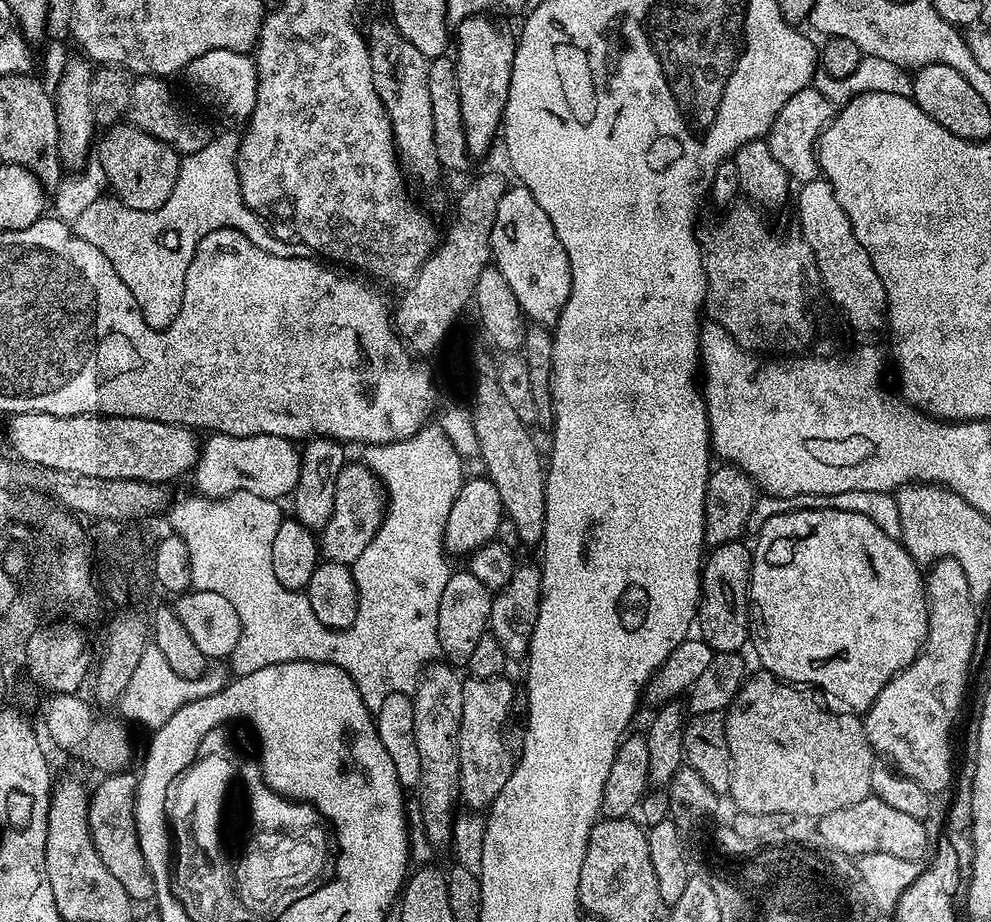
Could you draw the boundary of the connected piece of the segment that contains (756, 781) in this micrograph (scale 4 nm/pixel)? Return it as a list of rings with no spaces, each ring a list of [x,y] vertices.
[[[760,670],[757,673],[757,676],[749,675],[745,679],[738,694],[728,705],[724,716],[726,742],[732,759],[732,781],[728,787],[728,792],[730,797],[732,796],[733,802],[737,804],[735,807],[739,811],[750,814],[778,814],[781,812],[782,814],[790,814],[794,818],[804,818],[802,816],[819,818],[830,814],[830,810],[843,810],[845,806],[854,806],[854,802],[862,802],[862,798],[872,795],[870,774],[874,763],[874,753],[864,733],[863,719],[851,708],[847,708],[838,698],[828,695],[827,692],[821,692],[811,686],[793,686],[783,680],[777,680],[771,672]]]

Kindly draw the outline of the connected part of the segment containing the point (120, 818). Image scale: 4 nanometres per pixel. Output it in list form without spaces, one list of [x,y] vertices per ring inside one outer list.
[[[131,771],[114,772],[103,777],[104,781],[95,789],[91,789],[88,798],[88,825],[90,838],[94,842],[94,850],[98,850],[98,858],[106,865],[106,870],[122,882],[126,894],[134,902],[151,901],[156,887],[152,881],[150,870],[146,866],[146,858],[142,858],[142,846],[136,833],[136,782],[137,777]]]

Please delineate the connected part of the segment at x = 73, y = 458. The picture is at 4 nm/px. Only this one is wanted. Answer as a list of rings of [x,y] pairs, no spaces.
[[[17,412],[9,415],[8,444],[11,455],[37,468],[66,470],[74,474],[86,474],[90,478],[110,478],[111,480],[137,480],[151,484],[171,485],[171,480],[184,476],[196,467],[200,456],[201,441],[196,441],[197,433],[181,424],[154,422],[146,418],[126,418],[125,416],[55,416],[41,412]]]

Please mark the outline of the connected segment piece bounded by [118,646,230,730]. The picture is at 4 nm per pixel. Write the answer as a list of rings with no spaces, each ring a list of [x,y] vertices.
[[[149,646],[139,659],[134,674],[130,674],[130,682],[126,682],[126,690],[120,695],[118,709],[120,708],[121,714],[119,715],[125,721],[133,720],[136,724],[145,724],[148,730],[155,730],[162,727],[182,706],[198,698],[216,694],[218,690],[224,688],[225,684],[229,683],[229,680],[229,669],[224,666],[221,668],[212,666],[199,676],[182,678],[182,674],[174,674],[174,670],[170,670],[166,658],[162,658],[162,650]]]

